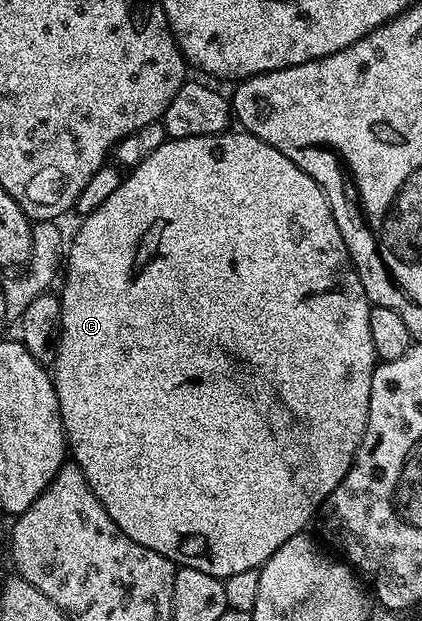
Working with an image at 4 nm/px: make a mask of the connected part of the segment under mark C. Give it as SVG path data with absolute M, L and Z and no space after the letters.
M226 132L212 134L211 136L191 136L190 138L169 138L162 146L155 148L141 161L138 166L132 167L122 177L119 188L95 208L95 212L84 215L80 219L81 227L73 238L73 243L68 243L67 257L63 262L63 278L65 283L59 289L61 300L61 333L57 335L57 349L51 363L51 377L53 387L59 400L61 423L65 429L65 441L72 461L83 472L91 492L103 504L107 516L121 531L135 544L143 544L143 548L151 548L151 552L159 552L164 558L178 567L186 566L205 572L209 576L222 580L235 576L238 572L256 570L265 565L265 561L275 553L280 546L291 536L302 533L309 521L318 517L319 511L326 500L335 492L335 488L347 476L351 464L357 455L359 444L365 435L367 420L369 419L369 401L371 400L371 376L373 370L379 365L375 348L371 344L371 320L369 311L371 303L365 294L363 284L357 275L357 269L349 259L347 248L343 244L343 236L339 236L339 228L335 224L335 216L331 212L331 204L322 192L321 185L311 173L304 174L298 163L293 162L283 152L279 152L271 144L259 140L254 134L248 132Z

